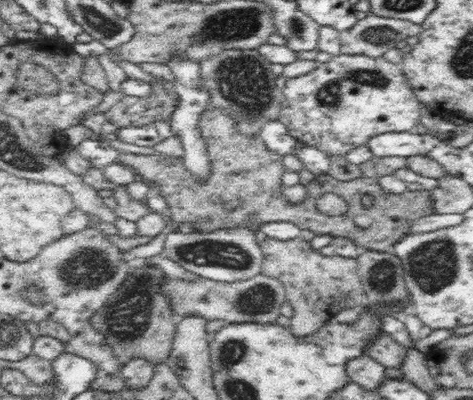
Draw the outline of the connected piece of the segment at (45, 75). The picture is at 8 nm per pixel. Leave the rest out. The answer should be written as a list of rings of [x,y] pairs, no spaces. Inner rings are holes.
[[[22,62],[16,70],[16,82],[18,86],[38,95],[52,95],[59,90],[56,77],[50,72],[48,66]]]

